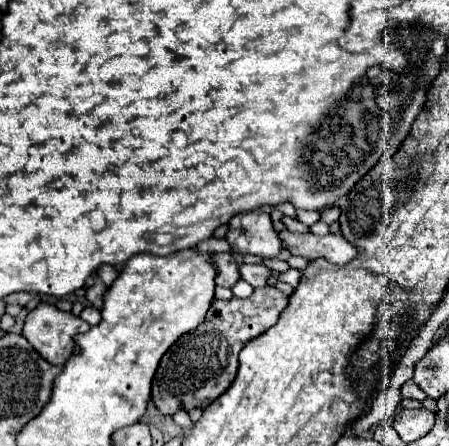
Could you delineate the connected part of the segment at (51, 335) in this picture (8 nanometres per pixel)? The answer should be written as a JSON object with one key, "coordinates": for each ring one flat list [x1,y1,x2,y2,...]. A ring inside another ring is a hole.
{"coordinates":[[39,304,25,318,23,336,49,364,63,366,75,352,75,334,87,332,91,326,71,312,61,312,53,304]]}

